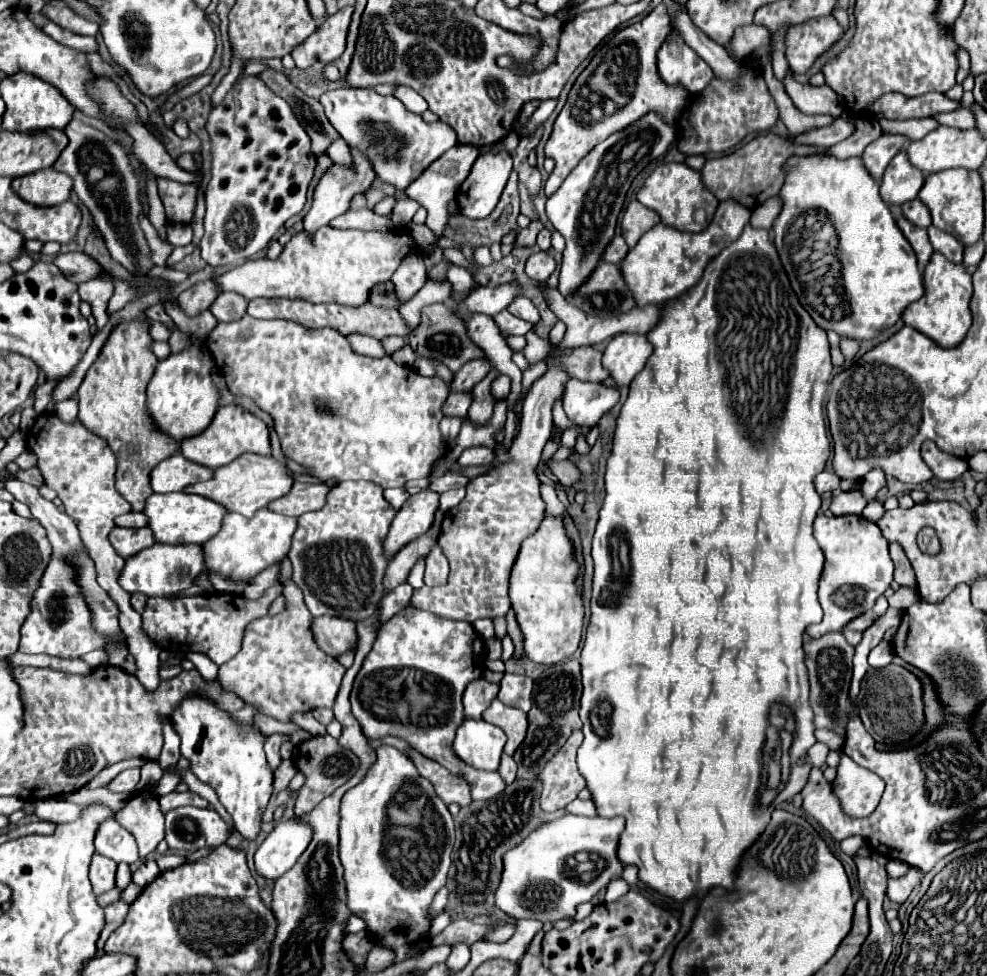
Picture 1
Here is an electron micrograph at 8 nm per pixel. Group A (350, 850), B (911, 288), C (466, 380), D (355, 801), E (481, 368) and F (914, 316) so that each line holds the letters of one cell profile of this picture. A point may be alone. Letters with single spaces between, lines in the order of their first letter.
A D
B
C E
F

